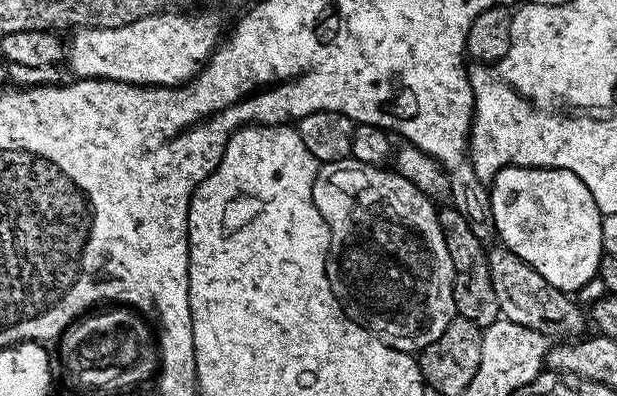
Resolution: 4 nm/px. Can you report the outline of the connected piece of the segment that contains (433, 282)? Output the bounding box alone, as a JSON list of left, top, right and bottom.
[313,164,457,354]

